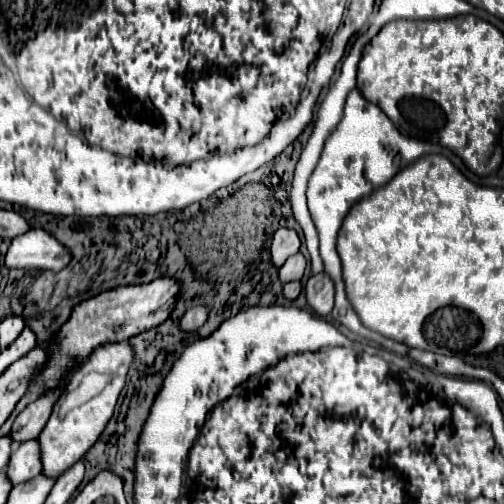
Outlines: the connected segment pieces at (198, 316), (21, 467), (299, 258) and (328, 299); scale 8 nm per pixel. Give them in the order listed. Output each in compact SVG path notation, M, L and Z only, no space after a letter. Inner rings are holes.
M194 306L194 308L186 310L186 314L180 320L182 330L194 332L196 328L200 328L208 320L208 314L210 314L210 308L208 306Z
M32 438L28 442L20 442L14 446L6 474L12 480L12 484L20 484L26 480L32 480L36 474L42 472L42 450L38 438Z
M296 252L294 256L290 256L284 266L280 268L280 282L290 282L290 280L300 280L306 268L306 258L302 256L302 252Z
M326 272L312 274L306 284L306 298L312 310L320 316L328 316L334 306L334 282Z

